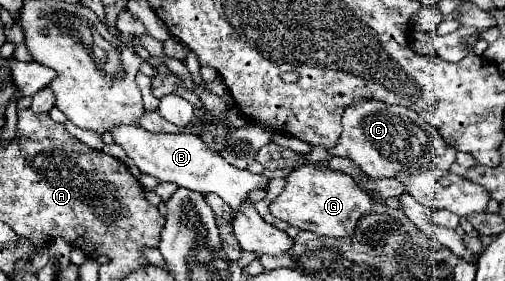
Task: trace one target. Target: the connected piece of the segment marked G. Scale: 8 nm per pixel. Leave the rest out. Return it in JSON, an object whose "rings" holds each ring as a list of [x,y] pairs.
{"rings":[[[303,165],[299,169],[293,169],[285,177],[283,193],[269,205],[273,217],[287,221],[293,227],[335,239],[351,237],[355,233],[357,221],[367,215],[371,207],[371,197],[367,193],[361,193],[361,189],[353,185],[353,179],[347,173],[331,171],[319,165]]]}

